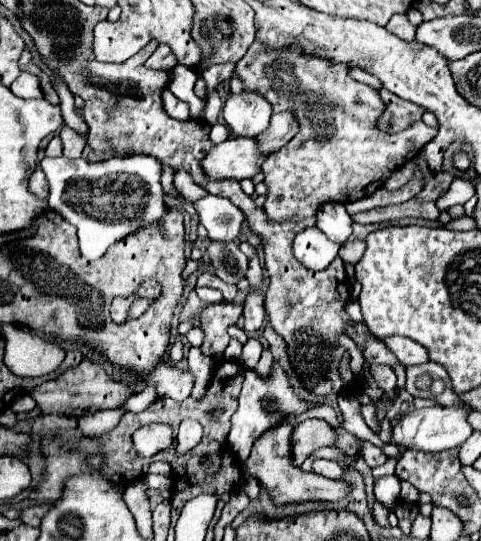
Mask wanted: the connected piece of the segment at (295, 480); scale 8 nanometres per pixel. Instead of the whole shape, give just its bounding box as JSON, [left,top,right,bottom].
[246,423,348,503]

